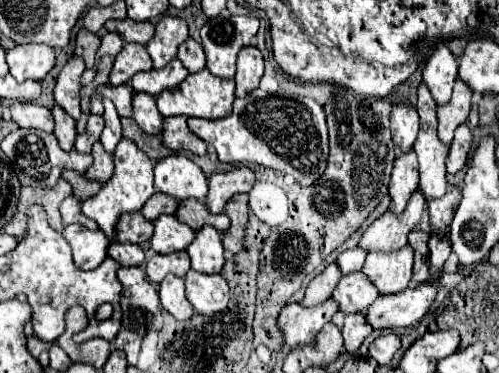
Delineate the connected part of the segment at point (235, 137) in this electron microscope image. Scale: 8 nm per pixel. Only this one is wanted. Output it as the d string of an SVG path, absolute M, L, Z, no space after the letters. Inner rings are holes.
M262 89L250 91L244 99L234 99L234 109L228 117L224 119L200 119L200 117L190 117L188 127L206 143L210 143L218 159L224 163L256 163L264 165L282 173L292 175L302 187L312 185L322 171L326 169L326 159L328 159L328 131L326 131L326 117L322 107L310 99L310 97L300 97L300 95L290 95L290 97L280 97L280 95L268 95Z

